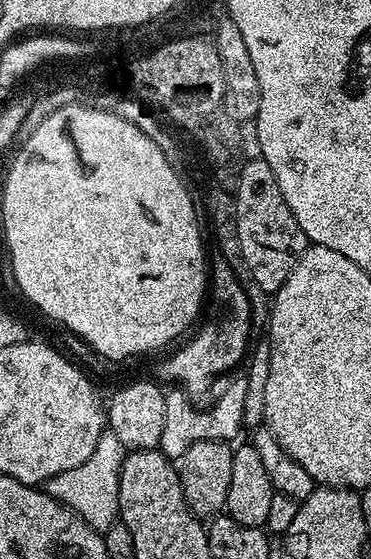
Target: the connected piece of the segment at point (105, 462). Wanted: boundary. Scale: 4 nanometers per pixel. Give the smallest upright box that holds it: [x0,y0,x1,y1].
[45,430,125,533]

